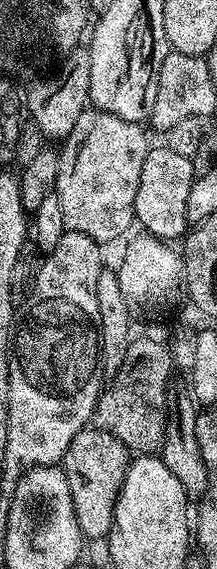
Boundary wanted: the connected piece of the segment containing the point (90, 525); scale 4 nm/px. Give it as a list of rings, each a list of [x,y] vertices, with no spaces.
[[[85,427],[75,435],[73,442],[69,442],[61,467],[69,482],[69,494],[73,494],[73,514],[77,518],[77,526],[88,541],[110,536],[115,503],[123,488],[128,463],[129,453],[125,445],[100,428]]]

